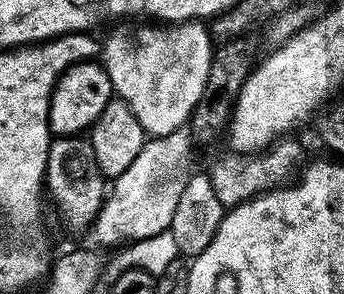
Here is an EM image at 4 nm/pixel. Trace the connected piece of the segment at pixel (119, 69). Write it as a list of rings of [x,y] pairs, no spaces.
[[[146,21],[143,27],[118,25],[100,47],[100,62],[114,86],[114,94],[136,113],[147,136],[172,133],[189,124],[190,115],[204,93],[215,48],[212,36],[201,22],[159,25]]]

